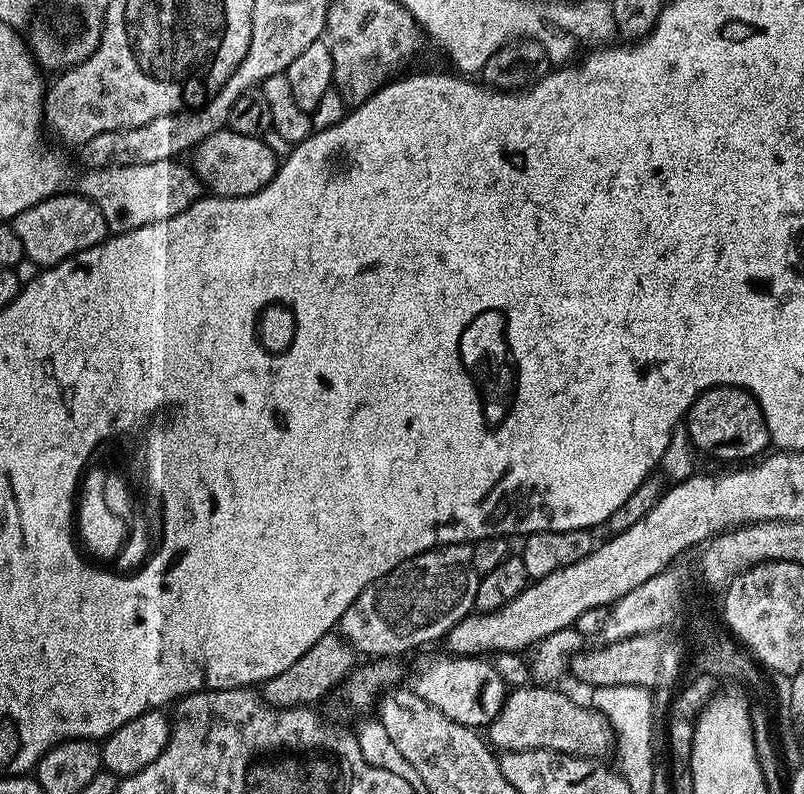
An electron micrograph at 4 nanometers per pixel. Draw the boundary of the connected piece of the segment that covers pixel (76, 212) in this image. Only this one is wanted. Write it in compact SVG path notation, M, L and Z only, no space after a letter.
M64 190L55 196L48 196L30 206L30 210L22 210L22 214L10 221L14 234L18 234L18 242L22 242L25 257L33 260L41 270L53 268L82 250L90 250L90 246L101 244L109 235L102 210L98 210L90 198L72 192Z

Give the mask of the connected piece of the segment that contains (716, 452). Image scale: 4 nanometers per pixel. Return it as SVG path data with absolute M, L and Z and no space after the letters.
M718 386L706 390L693 402L686 417L686 427L695 451L705 452L716 460L748 462L759 457L765 451L763 448L770 444L766 418L758 402L745 388Z

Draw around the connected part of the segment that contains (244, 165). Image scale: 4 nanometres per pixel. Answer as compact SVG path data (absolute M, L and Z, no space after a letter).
M221 130L196 145L190 156L190 167L213 196L249 196L276 177L278 158L259 136Z

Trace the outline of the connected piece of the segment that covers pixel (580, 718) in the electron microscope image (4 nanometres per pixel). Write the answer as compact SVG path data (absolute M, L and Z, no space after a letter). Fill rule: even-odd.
M556 686L513 687L504 697L502 710L487 725L486 739L500 752L550 750L571 756L604 758L614 748L610 722L587 703L571 700ZM536 687L536 688L532 688Z

